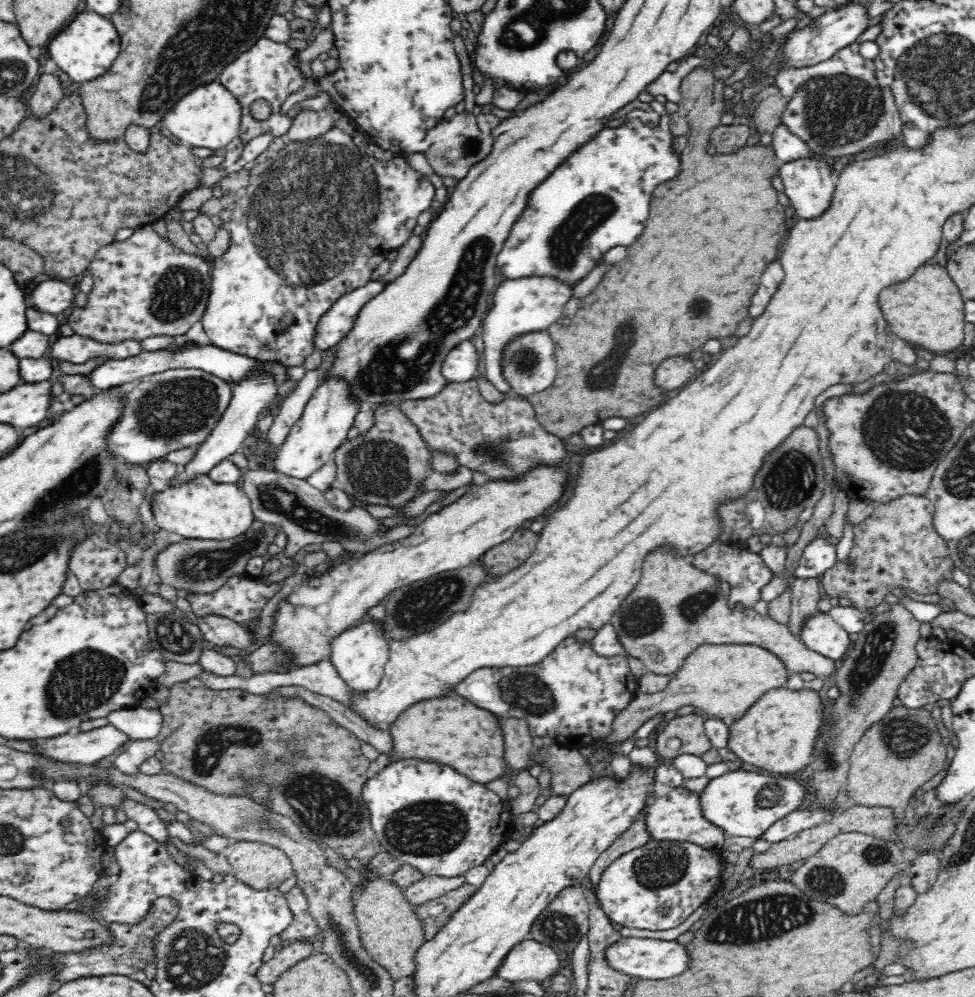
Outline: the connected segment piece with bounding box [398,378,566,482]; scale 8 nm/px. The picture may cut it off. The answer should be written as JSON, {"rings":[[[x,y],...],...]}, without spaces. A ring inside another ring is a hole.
{"rings":[[[476,379],[466,382],[447,382],[446,386],[438,394],[430,398],[418,398],[405,400],[398,404],[402,412],[418,427],[427,446],[440,454],[452,454],[458,460],[460,466],[465,466],[473,472],[486,474],[491,480],[518,480],[530,470],[534,470],[538,464],[562,464],[566,450],[561,439],[550,434],[535,417],[535,410],[526,397],[510,397],[500,402],[486,402],[481,395]]]}

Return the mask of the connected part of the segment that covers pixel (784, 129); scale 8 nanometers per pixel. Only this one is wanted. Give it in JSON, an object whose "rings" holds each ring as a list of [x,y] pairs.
{"rings":[[[780,123],[772,132],[771,146],[774,149],[776,158],[782,162],[790,162],[798,159],[805,159],[810,156],[810,147],[797,134],[794,134],[788,127]]]}

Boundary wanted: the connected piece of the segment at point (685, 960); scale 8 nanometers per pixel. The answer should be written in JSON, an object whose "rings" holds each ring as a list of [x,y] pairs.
{"rings":[[[622,938],[606,949],[605,956],[612,969],[631,977],[639,976],[647,981],[677,977],[686,970],[686,966],[690,966],[690,958],[685,946],[676,941],[664,942],[652,938]]]}

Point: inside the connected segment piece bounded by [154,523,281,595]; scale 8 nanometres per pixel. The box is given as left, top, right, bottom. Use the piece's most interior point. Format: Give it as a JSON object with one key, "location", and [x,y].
{"location":[194,566]}

